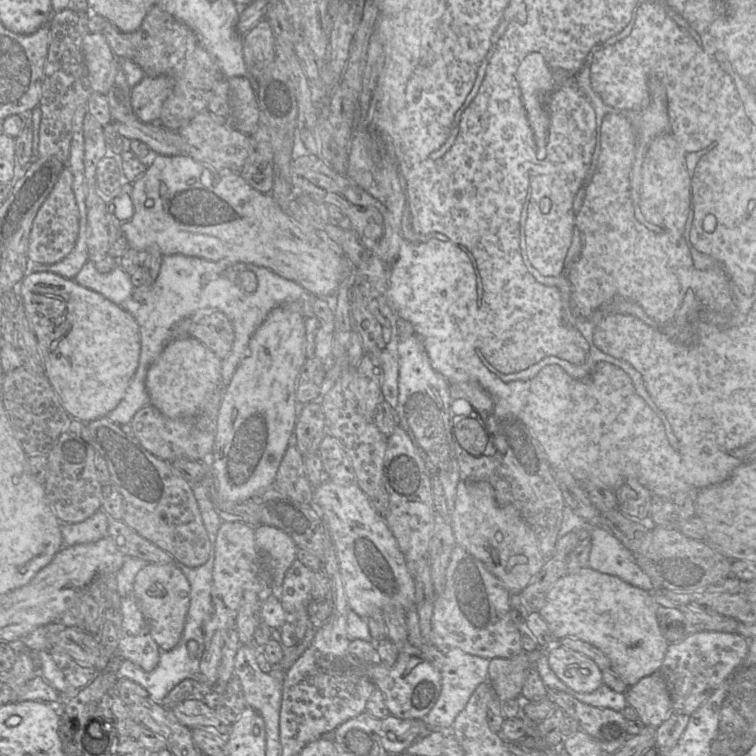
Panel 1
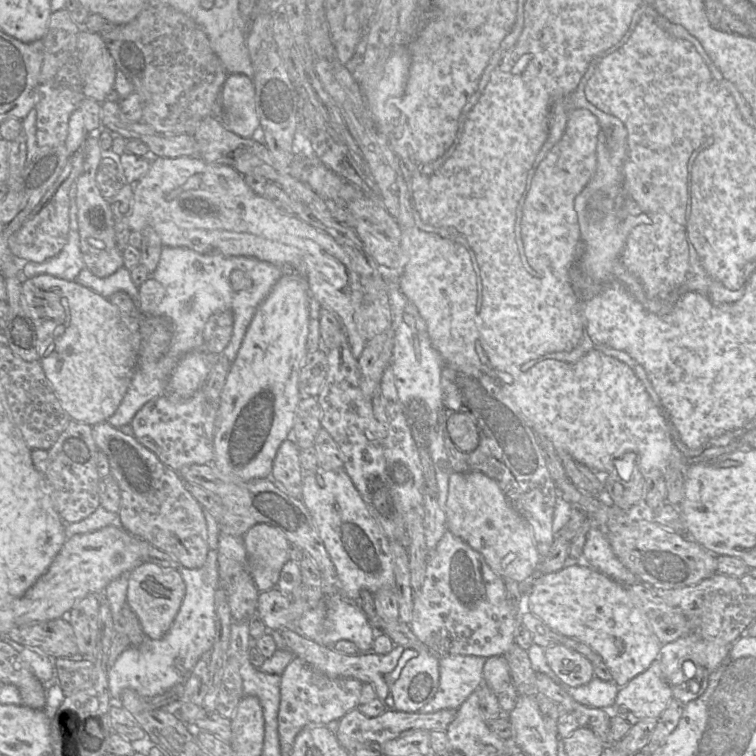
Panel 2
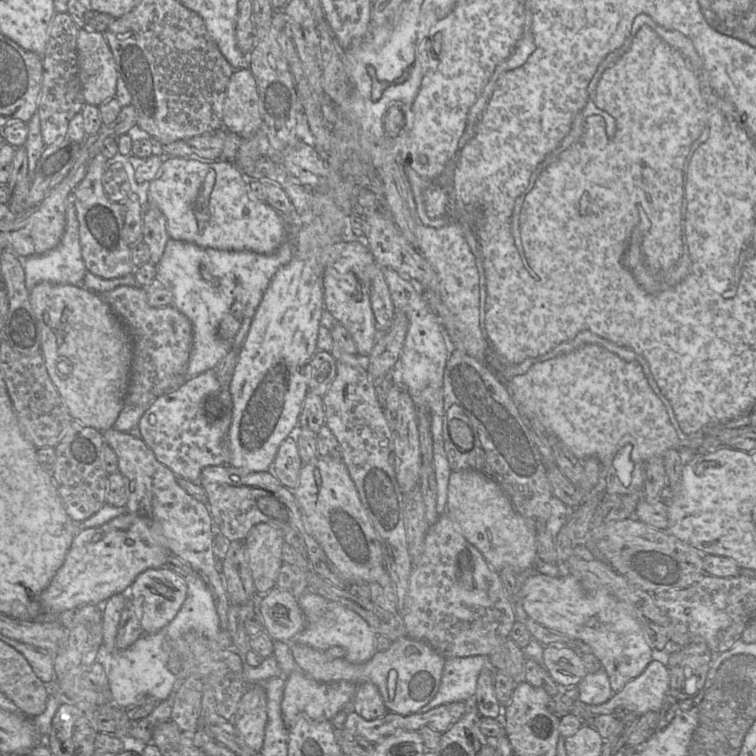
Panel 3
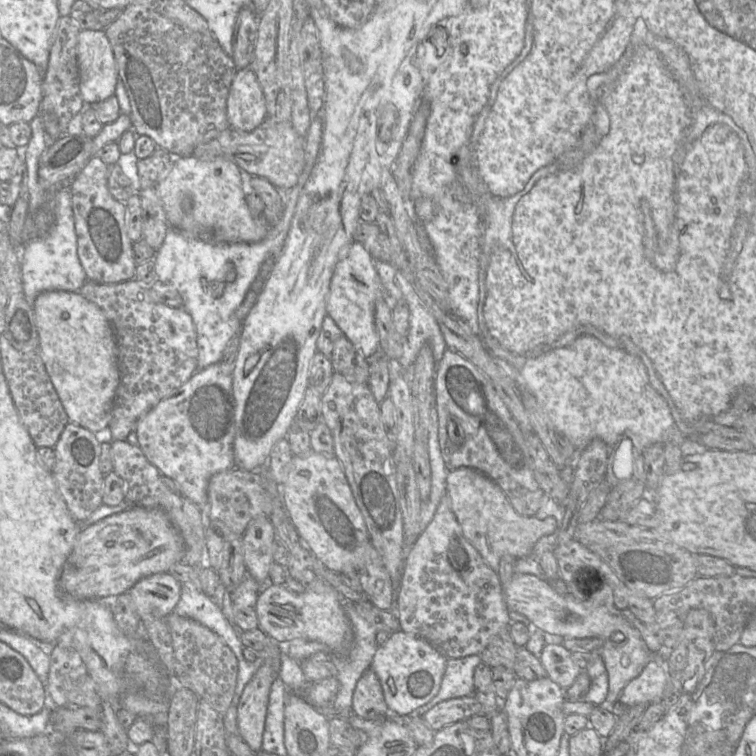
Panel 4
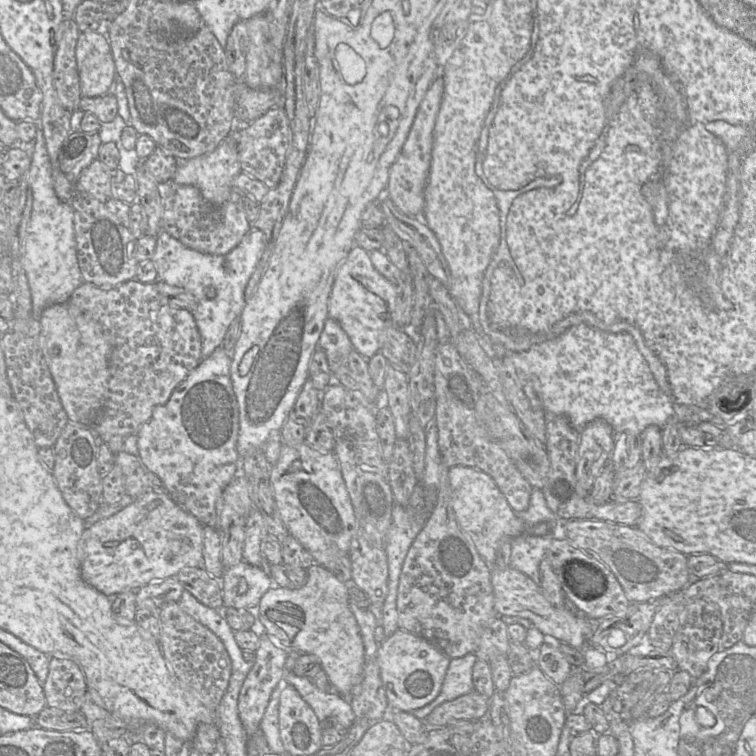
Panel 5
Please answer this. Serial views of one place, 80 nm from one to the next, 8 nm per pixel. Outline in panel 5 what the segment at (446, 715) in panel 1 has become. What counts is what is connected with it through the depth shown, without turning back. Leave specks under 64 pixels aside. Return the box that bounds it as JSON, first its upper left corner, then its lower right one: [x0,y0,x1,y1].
[411,653,477,721]

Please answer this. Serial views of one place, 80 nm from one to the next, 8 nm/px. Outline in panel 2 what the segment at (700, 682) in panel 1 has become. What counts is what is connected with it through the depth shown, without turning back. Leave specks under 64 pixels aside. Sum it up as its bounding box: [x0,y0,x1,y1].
[659,633,730,686]

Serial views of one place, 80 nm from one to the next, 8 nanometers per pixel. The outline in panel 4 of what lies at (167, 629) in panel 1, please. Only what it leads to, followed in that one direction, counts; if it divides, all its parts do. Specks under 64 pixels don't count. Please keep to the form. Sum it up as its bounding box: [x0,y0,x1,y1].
[128,572,182,619]

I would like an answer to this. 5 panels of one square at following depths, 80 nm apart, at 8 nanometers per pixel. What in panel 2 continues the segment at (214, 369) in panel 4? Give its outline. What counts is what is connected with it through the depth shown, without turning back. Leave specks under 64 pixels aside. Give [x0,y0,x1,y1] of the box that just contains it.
[131,388,216,474]

